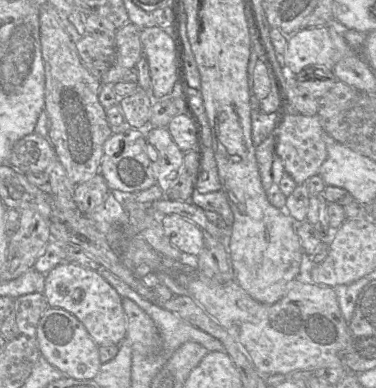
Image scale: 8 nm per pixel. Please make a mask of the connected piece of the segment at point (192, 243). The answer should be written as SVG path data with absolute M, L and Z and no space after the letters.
M177 214L161 216L161 224L174 247L187 254L199 255L204 243L204 231L199 226Z

